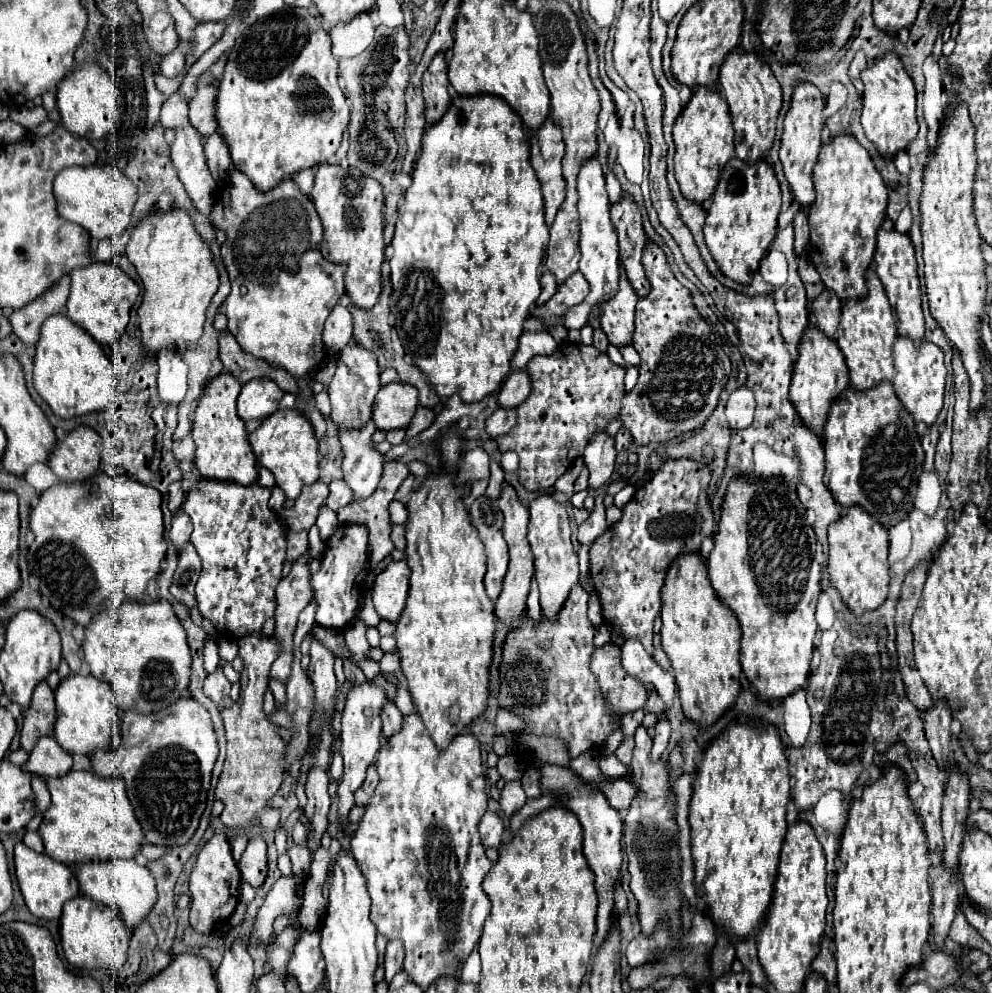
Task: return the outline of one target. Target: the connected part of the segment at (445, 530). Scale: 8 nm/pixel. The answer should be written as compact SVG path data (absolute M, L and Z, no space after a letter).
M446 432L442 436L442 454L446 454L446 462L450 462L450 470L444 474L432 474L422 482L420 488L414 490L410 498L408 512L410 518L406 522L406 560L412 570L410 590L406 608L396 622L396 642L402 658L402 674L408 680L408 690L414 700L416 712L420 714L430 738L438 746L438 750L446 750L448 744L464 732L484 710L488 708L490 696L490 662L494 648L494 602L484 592L484 572L486 572L486 552L478 538L478 532L470 524L468 510L464 506L464 496L468 488L458 488L454 484L454 476L458 464L462 460L462 434Z

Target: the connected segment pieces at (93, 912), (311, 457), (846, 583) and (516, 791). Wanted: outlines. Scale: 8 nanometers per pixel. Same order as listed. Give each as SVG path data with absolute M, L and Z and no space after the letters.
M78 896L66 902L60 918L60 936L64 958L78 968L98 970L98 968L122 968L126 962L126 950L130 942L130 932L124 928L124 922L118 918L116 910L94 902L92 898Z
M298 408L276 410L270 414L270 418L262 420L250 434L250 444L260 466L274 474L276 484L284 490L286 498L296 500L304 486L318 480L318 440L314 438L314 430L310 430L310 422L306 422L306 416Z
M858 506L846 510L846 514L834 522L828 530L830 560L828 574L832 586L840 592L842 602L856 614L862 616L868 610L876 610L888 598L890 568L888 568L888 530L882 530L870 514L864 514Z
M518 780L506 782L506 786L504 786L502 792L500 792L502 812L504 812L506 816L512 816L512 814L518 812L524 804L526 804L526 794L524 794L520 782L518 782Z

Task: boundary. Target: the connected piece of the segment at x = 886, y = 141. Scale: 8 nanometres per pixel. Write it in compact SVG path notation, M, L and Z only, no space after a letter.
M886 54L862 72L864 78L864 108L862 108L862 128L870 142L874 142L882 158L894 158L898 152L906 150L908 144L918 134L916 122L916 88L912 78L906 74L900 58L896 54Z

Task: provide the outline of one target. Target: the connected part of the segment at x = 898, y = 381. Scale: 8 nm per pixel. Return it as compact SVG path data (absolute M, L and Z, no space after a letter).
M898 336L892 354L896 364L896 378L892 380L892 386L896 390L896 396L912 414L914 422L924 422L926 426L932 426L942 410L946 388L946 366L942 350L930 342L922 342L920 346L916 346L914 342L910 342L910 338Z

